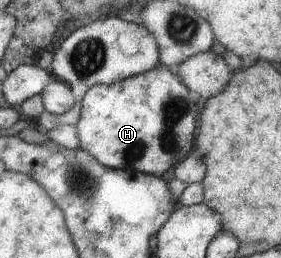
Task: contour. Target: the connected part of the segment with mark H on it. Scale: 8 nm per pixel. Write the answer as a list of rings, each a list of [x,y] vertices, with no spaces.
[[[161,64],[143,74],[123,79],[122,82],[97,84],[89,89],[81,101],[81,114],[75,125],[79,149],[87,151],[105,167],[161,177],[186,159],[189,149],[193,147],[193,129],[203,103],[204,100],[186,87],[175,70]]]

